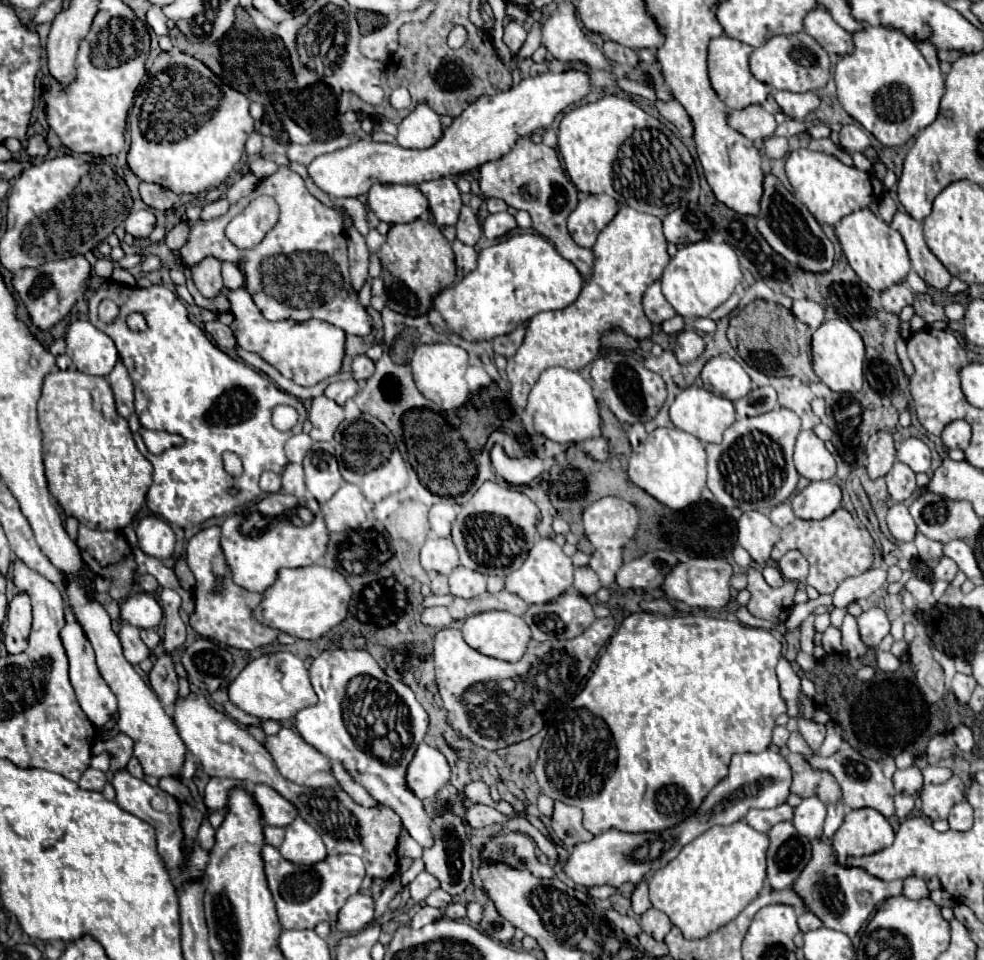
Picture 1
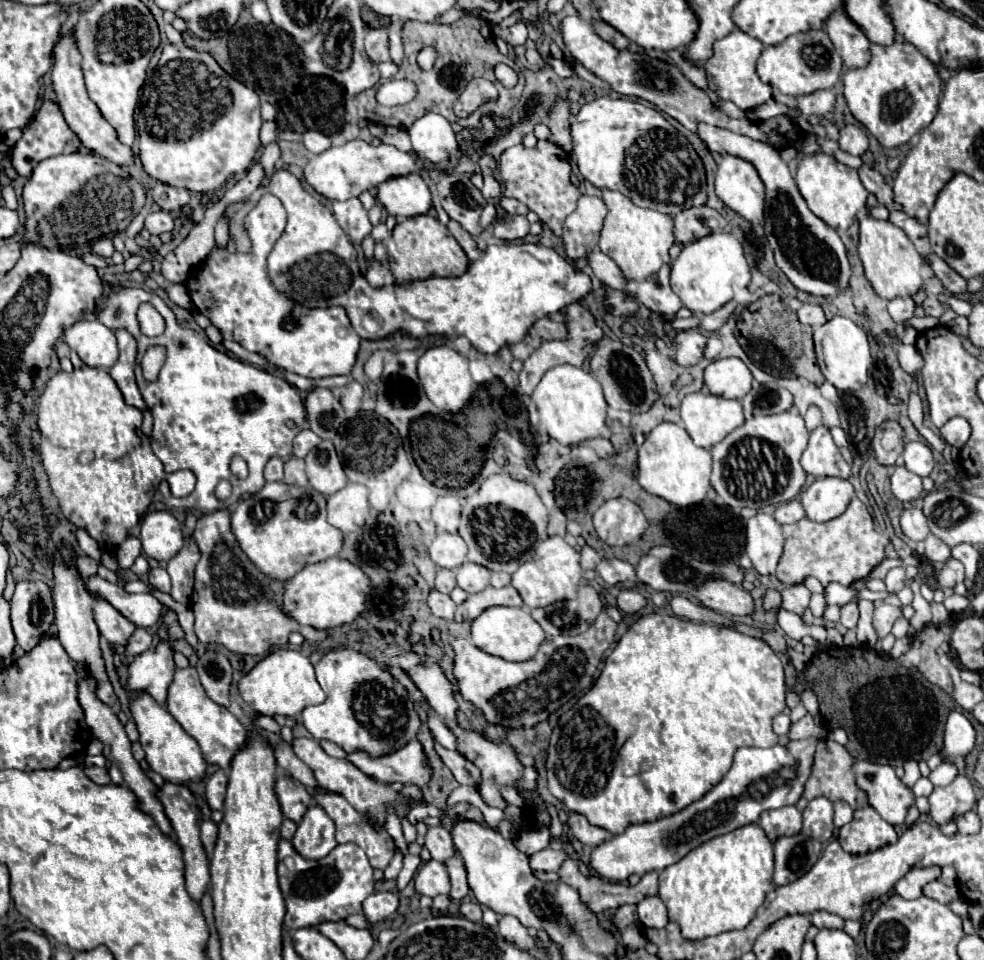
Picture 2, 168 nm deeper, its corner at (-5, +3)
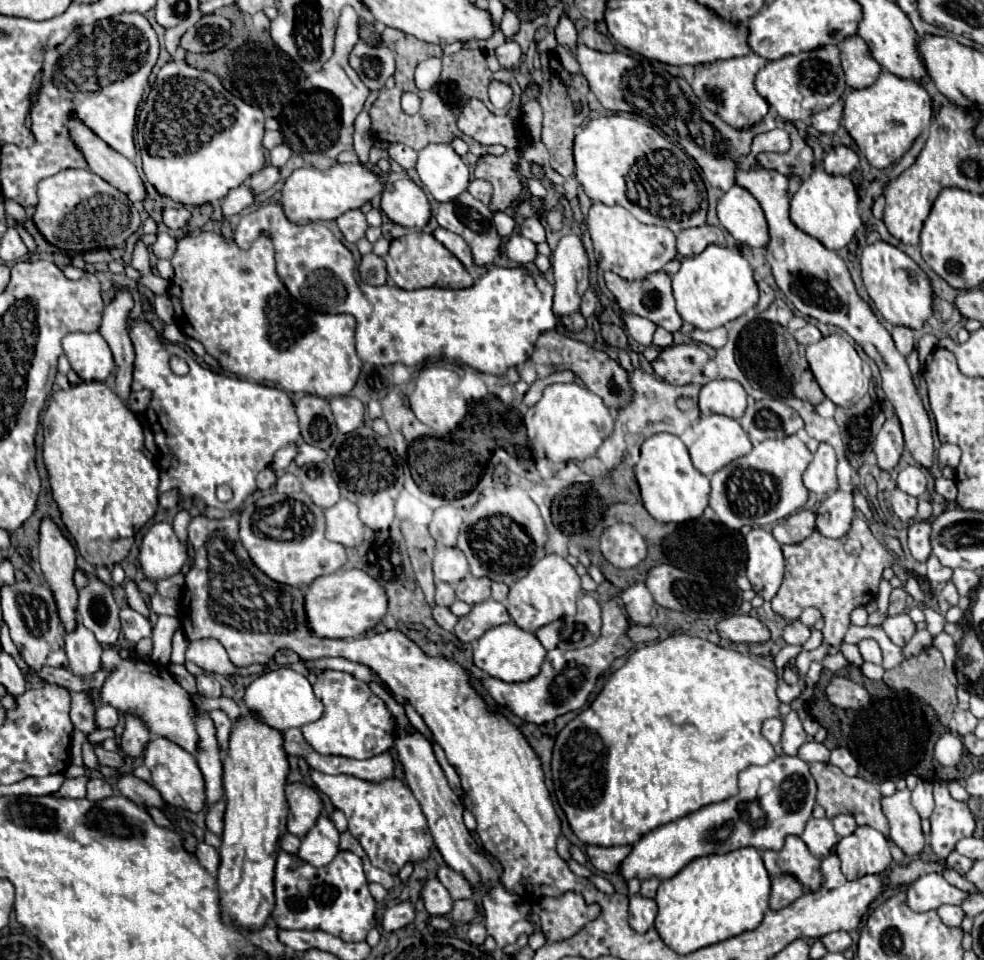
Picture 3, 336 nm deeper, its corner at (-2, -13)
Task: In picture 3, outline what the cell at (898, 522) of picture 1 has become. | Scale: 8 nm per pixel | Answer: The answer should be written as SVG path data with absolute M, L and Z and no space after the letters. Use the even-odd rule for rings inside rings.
M915 522L909 528L909 550L911 556L919 562L925 562L931 554L931 524L929 522Z

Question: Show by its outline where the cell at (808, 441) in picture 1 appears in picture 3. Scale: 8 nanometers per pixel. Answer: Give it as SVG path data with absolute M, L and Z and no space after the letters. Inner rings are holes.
M819 444L819 450L813 456L813 462L803 474L803 482L809 492L815 494L827 494L837 490L837 476L835 476L835 450L829 444Z

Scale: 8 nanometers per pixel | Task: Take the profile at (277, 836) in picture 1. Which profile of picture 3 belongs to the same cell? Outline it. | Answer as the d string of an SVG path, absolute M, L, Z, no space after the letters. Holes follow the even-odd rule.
M287 832L287 834L281 838L281 848L283 848L285 852L289 852L289 854L297 854L299 844L301 844L301 840L299 840L295 834L289 834L289 832Z

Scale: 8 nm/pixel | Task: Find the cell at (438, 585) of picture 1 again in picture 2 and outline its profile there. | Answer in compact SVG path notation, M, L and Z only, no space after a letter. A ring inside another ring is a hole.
M438 570L436 574L436 590L444 592L444 594L450 594L452 590L456 588L456 576L452 570Z

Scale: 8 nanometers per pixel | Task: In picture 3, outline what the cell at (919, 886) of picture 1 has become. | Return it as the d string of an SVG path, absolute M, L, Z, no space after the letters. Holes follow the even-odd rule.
M949 904L937 908L937 914L947 926L961 926L961 922L965 918L965 912L961 910L961 906L949 906Z

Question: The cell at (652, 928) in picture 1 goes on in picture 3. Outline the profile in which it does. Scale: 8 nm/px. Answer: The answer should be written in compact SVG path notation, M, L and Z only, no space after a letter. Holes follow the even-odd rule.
M641 894L629 896L629 924L637 932L647 932L657 916L657 904L653 898L645 898Z

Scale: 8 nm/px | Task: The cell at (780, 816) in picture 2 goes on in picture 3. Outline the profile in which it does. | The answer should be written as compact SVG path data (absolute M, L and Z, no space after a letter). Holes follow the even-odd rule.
M789 836L781 852L763 852L763 862L771 878L789 874L809 892L819 890L823 884L821 860L809 852L807 844L799 836Z

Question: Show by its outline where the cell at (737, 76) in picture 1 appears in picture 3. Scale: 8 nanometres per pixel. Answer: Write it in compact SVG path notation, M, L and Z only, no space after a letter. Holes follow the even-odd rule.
M747 54L741 58L729 58L729 60L717 60L717 62L709 62L709 64L697 64L695 66L695 78L691 82L697 98L713 112L717 114L721 120L725 120L731 128L735 130L743 130L743 128L751 128L753 124L757 124L769 110L769 106L765 104L765 100L757 94L755 86L753 86L753 78L755 74L767 64L767 60L763 60L759 54Z

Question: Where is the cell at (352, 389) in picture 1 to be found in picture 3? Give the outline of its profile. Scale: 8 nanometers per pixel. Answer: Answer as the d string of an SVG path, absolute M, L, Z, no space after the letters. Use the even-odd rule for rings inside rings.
M353 396L331 398L331 408L333 408L333 416L335 416L339 432L347 434L347 432L357 430L363 424L365 406L357 398Z

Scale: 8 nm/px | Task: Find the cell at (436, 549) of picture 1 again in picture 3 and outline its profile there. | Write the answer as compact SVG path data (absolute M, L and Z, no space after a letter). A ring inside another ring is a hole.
M439 548L433 556L433 574L449 584L457 584L465 576L473 576L467 556L459 548Z

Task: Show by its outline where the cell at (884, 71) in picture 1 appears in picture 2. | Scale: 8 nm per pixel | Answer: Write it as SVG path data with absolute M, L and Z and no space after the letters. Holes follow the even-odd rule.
M892 42L890 46L872 44L870 62L862 68L848 68L842 74L844 98L850 112L874 134L884 148L896 148L922 128L926 128L936 112L942 94L942 80L936 66L918 52L910 42Z

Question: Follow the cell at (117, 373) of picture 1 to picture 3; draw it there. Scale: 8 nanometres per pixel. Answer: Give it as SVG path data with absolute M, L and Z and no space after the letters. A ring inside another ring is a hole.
M119 290L111 302L105 306L103 312L103 324L99 328L101 336L107 340L115 364L117 364L117 392L121 398L125 398L131 394L131 374L133 374L133 360L135 360L135 352L133 352L133 344L127 332L127 322L129 322L129 312L133 308L133 298L129 290Z

